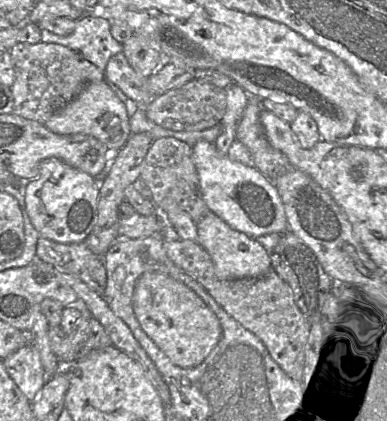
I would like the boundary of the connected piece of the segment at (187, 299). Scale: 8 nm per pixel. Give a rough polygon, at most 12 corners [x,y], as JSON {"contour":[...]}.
{"contour":[[143,273],[132,305],[180,367],[221,338],[215,313],[167,274]]}

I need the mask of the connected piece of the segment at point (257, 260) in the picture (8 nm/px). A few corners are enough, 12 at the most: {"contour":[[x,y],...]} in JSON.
{"contour":[[213,212],[197,243],[222,280],[262,276],[270,253]]}

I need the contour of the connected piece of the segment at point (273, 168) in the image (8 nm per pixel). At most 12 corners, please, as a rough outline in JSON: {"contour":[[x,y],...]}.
{"contour":[[249,95],[235,140],[273,181],[291,167],[268,141],[261,100]]}

